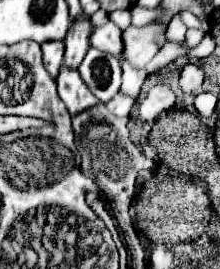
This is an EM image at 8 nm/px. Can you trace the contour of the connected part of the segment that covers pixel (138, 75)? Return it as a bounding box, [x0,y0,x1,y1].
[121,61,147,97]

